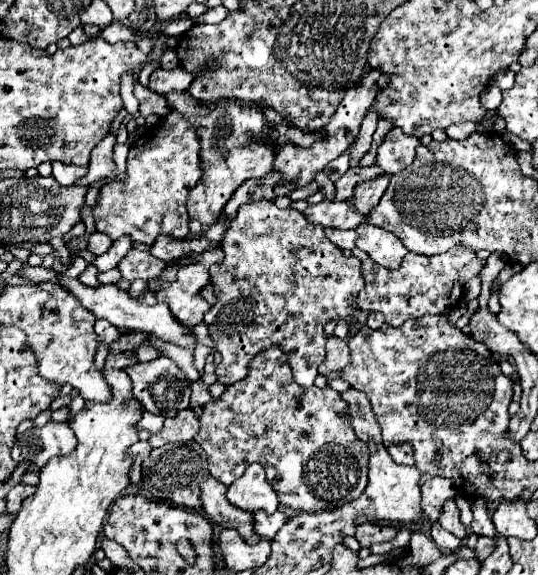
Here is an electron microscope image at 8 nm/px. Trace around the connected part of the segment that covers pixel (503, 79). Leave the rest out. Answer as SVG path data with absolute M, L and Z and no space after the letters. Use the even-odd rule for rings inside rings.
M510 69L498 71L498 75L494 75L494 83L504 91L504 89L512 87L512 83L514 83L514 73L512 73Z

